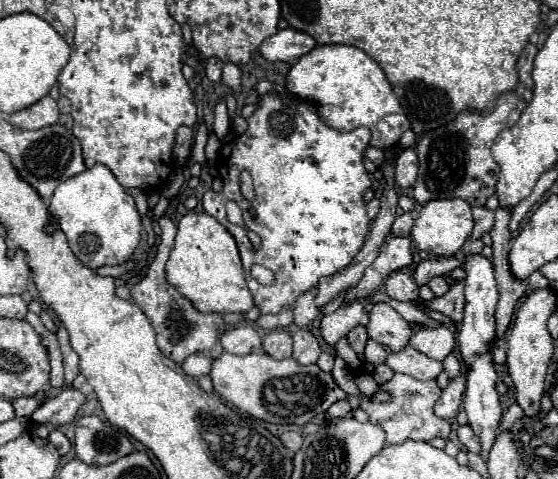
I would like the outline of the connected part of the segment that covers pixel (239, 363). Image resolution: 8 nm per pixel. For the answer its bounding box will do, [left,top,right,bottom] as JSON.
[211,352,347,424]

